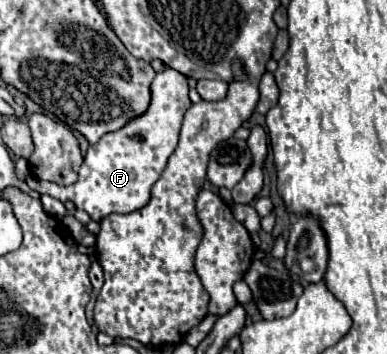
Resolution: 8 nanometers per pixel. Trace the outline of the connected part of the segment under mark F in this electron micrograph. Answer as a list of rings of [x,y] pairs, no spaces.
[[[165,65],[151,83],[151,105],[147,113],[129,121],[123,129],[103,135],[97,145],[91,145],[87,149],[85,161],[79,171],[79,181],[75,185],[61,187],[49,181],[39,181],[33,175],[27,175],[25,181],[41,195],[51,195],[63,203],[67,199],[73,201],[75,207],[87,211],[93,221],[101,221],[111,213],[137,211],[149,203],[151,185],[163,173],[171,149],[177,145],[183,115],[189,107],[191,101],[187,77]]]

